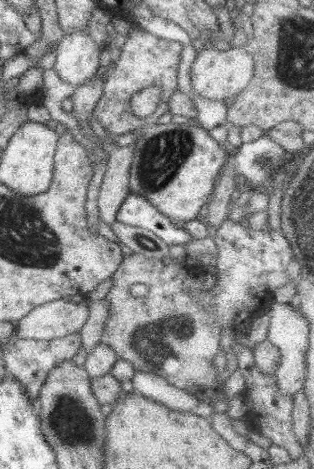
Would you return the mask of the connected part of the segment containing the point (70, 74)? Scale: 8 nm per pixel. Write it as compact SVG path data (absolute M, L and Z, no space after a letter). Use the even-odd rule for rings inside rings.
M78 31L58 40L53 51L55 63L53 69L74 89L89 83L99 68L101 48L89 34Z

